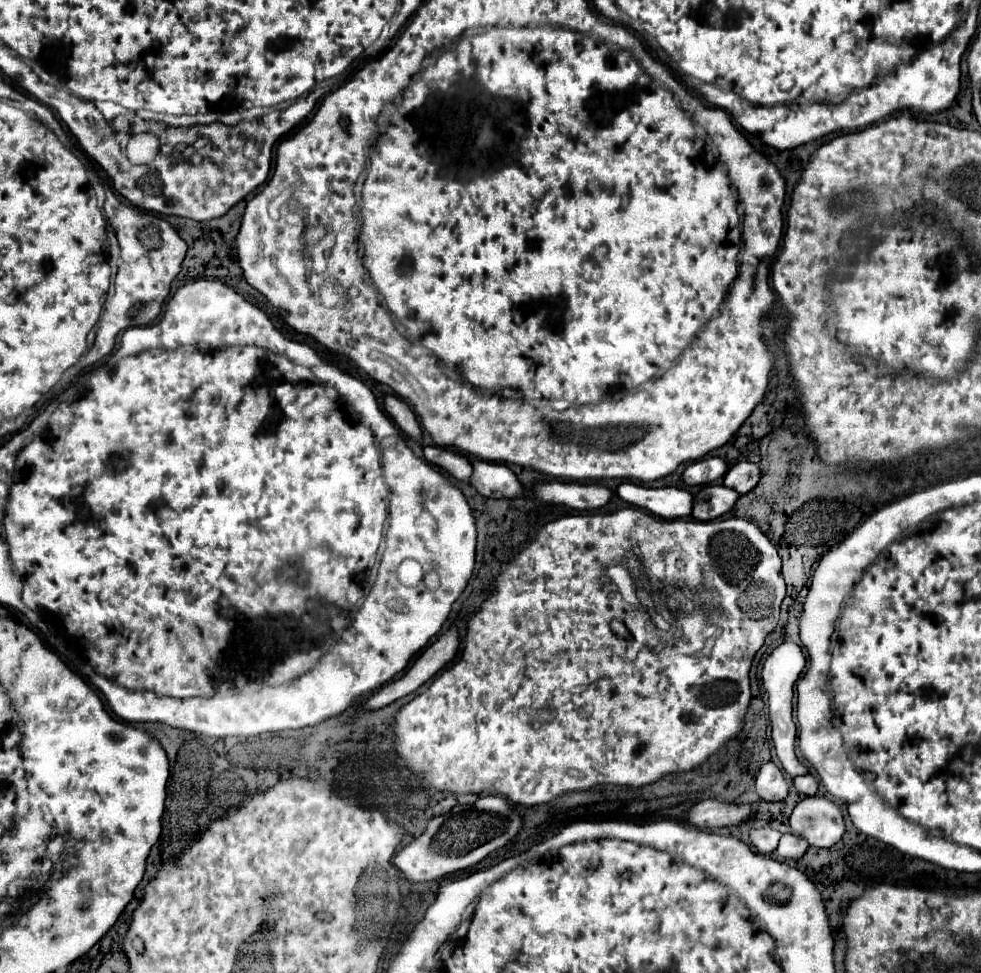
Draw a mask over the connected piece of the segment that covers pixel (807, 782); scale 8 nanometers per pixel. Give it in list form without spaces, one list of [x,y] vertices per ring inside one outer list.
[[[812,775],[794,777],[792,783],[798,789],[798,793],[802,793],[802,795],[816,795],[816,791],[818,791],[818,783],[816,783],[816,779]]]

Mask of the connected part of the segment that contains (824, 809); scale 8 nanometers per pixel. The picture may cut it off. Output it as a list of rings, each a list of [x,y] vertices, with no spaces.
[[[826,797],[802,799],[794,807],[788,823],[794,835],[806,839],[814,847],[832,847],[844,835],[842,811]]]

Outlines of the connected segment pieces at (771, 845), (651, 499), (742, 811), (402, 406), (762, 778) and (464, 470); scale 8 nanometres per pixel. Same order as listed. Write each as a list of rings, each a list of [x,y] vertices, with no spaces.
[[[762,827],[762,829],[752,829],[752,831],[750,831],[750,841],[752,841],[752,845],[756,847],[758,853],[764,853],[764,855],[776,851],[780,837],[782,837],[782,833],[774,831],[774,829],[770,829],[770,827]]]
[[[624,481],[616,489],[618,497],[630,505],[650,511],[662,519],[680,519],[690,517],[692,495],[686,489],[678,487],[644,487],[630,481]]]
[[[704,799],[688,811],[686,821],[696,829],[718,829],[738,825],[754,813],[756,805],[750,803],[738,805],[738,803],[724,803],[718,799]]]
[[[386,395],[384,409],[406,435],[410,435],[412,439],[420,439],[420,425],[416,421],[412,409],[404,401],[400,401],[396,395]]]
[[[768,761],[766,765],[760,767],[758,777],[756,777],[756,793],[764,801],[782,801],[788,795],[788,783],[782,775],[782,771]]]
[[[428,445],[424,447],[424,457],[428,463],[432,465],[440,465],[444,471],[448,471],[450,475],[454,475],[456,479],[462,479],[462,481],[468,481],[470,479],[470,461],[452,451],[452,449],[446,449],[446,447],[438,447],[438,445]]]

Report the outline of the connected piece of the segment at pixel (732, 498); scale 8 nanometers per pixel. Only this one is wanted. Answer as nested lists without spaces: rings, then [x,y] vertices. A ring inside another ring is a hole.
[[[706,485],[692,501],[692,517],[698,521],[712,521],[728,513],[740,495],[724,485]]]

